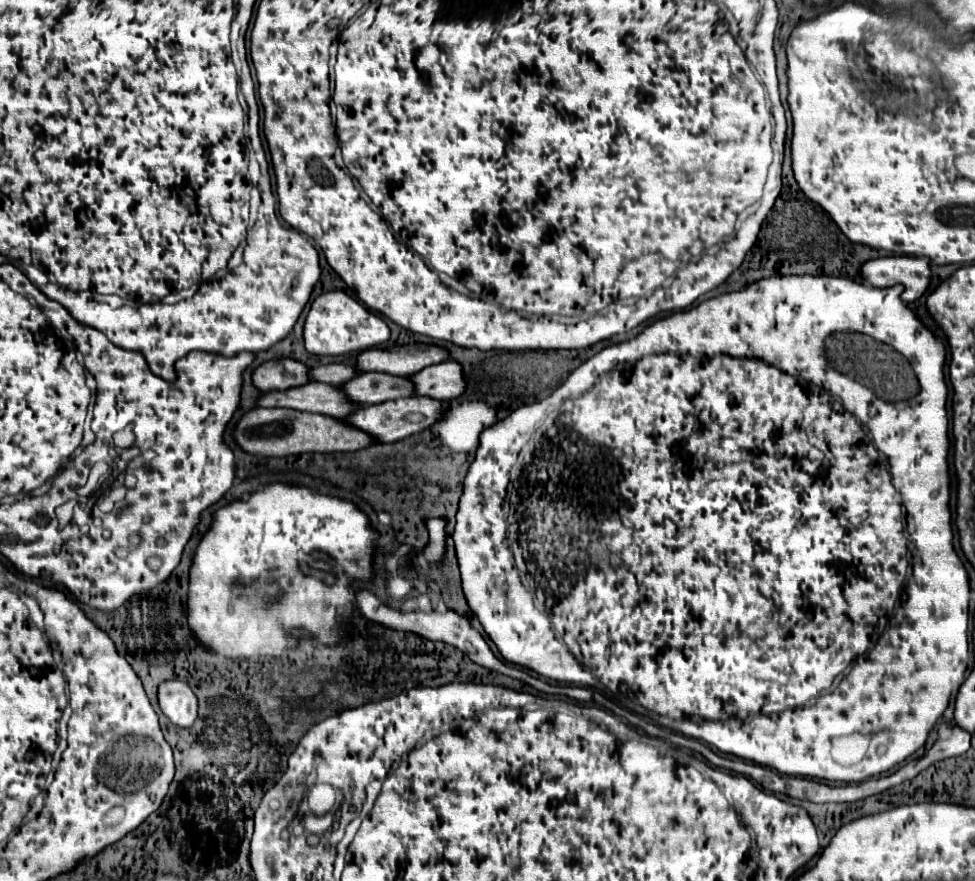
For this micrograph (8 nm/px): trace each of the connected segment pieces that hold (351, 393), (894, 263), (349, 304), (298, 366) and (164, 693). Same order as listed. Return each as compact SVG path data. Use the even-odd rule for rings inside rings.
M380 372L358 374L352 382L346 382L342 388L352 402L360 402L362 406L410 398L416 394L416 386L408 376L392 376Z
M914 256L876 258L862 264L860 276L862 280L878 288L904 284L902 300L914 302L926 292L930 284L930 260Z
M344 292L320 294L314 300L314 306L316 304L320 306L320 310L326 308L326 316L324 316L324 312L318 312L318 316L316 316L310 308L310 314L306 317L304 336L308 336L308 340L314 344L308 348L310 354L318 354L318 356L352 354L352 352L362 352L368 348L376 348L376 346L388 342L388 338L390 338L390 328L386 326L386 322L378 314L366 310L362 304L358 304L354 298L350 298Z
M280 358L272 362L264 362L254 370L254 386L260 392L272 392L272 390L290 390L296 386L304 386L312 382L308 378L308 366L294 360L294 358Z
M168 680L158 686L158 702L174 726L190 728L198 718L198 700L186 682Z

